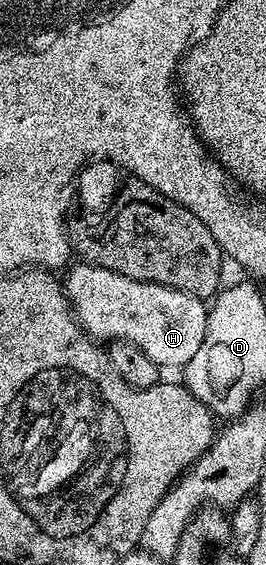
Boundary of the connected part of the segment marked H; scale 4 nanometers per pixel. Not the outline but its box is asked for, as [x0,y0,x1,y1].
[65,261,208,369]

